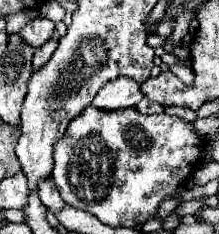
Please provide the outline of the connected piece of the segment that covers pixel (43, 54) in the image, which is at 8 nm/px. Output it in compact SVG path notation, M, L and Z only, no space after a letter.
M49 39L45 45L41 45L39 49L35 49L35 55L33 55L33 69L35 69L35 71L41 69L41 67L49 61L49 57L51 57L53 51L57 49L57 45L59 45L57 39Z

